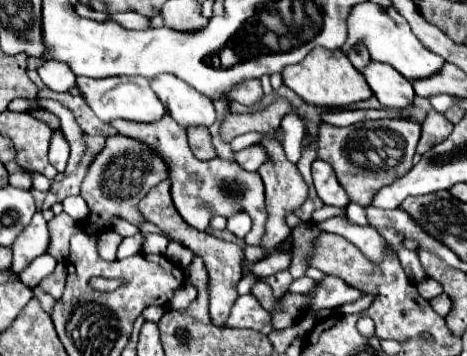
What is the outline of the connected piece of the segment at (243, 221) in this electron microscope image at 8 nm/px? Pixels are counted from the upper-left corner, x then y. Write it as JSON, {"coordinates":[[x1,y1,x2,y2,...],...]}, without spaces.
{"coordinates":[[239,212,227,220,227,230,233,232,237,238,245,238,251,230,251,218,245,212]]}

